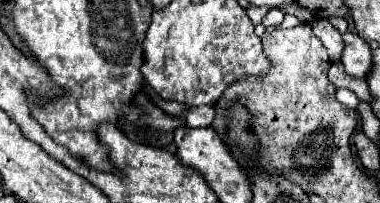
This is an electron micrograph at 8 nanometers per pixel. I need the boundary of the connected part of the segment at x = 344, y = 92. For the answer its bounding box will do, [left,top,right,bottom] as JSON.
[337,89,359,109]

